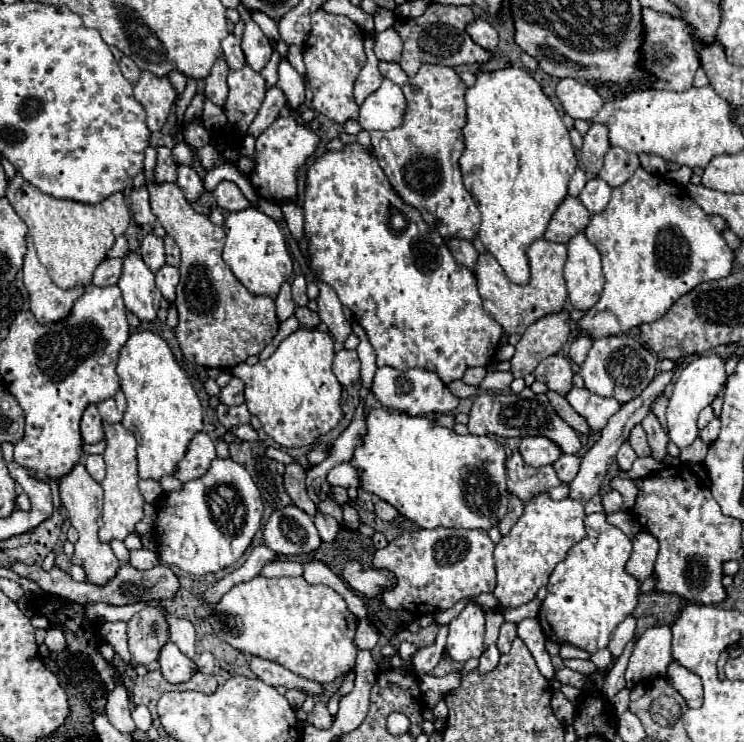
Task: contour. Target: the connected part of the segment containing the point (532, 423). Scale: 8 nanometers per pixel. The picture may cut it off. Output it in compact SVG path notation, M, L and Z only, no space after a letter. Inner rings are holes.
M525 388L521 394L481 394L473 400L473 408L467 424L471 434L497 434L497 436L545 436L555 442L563 454L577 454L581 450L581 438L577 432L559 418L551 408L545 394L535 394L531 388Z

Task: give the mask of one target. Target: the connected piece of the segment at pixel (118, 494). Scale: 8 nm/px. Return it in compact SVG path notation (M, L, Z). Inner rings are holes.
M121 424L105 426L105 464L107 464L107 476L101 482L103 486L103 528L99 532L99 540L111 542L111 540L125 540L129 534L135 532L135 524L143 518L143 496L137 488L139 476L137 476L137 440L131 432L127 432Z

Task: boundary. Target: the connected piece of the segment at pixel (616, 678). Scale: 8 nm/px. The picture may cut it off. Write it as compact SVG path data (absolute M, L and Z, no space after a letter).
M631 640L631 642L625 646L623 654L619 656L619 660L615 662L615 666L611 668L611 672L609 672L609 676L607 676L607 682L603 684L603 694L605 694L607 698L613 698L619 690L625 688L625 678L623 678L623 676L625 676L625 668L627 668L627 662L629 662L629 656L631 656L633 648L635 648L635 642Z

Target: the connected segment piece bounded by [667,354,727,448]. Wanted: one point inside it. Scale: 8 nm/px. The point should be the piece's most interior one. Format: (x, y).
(700, 381)

